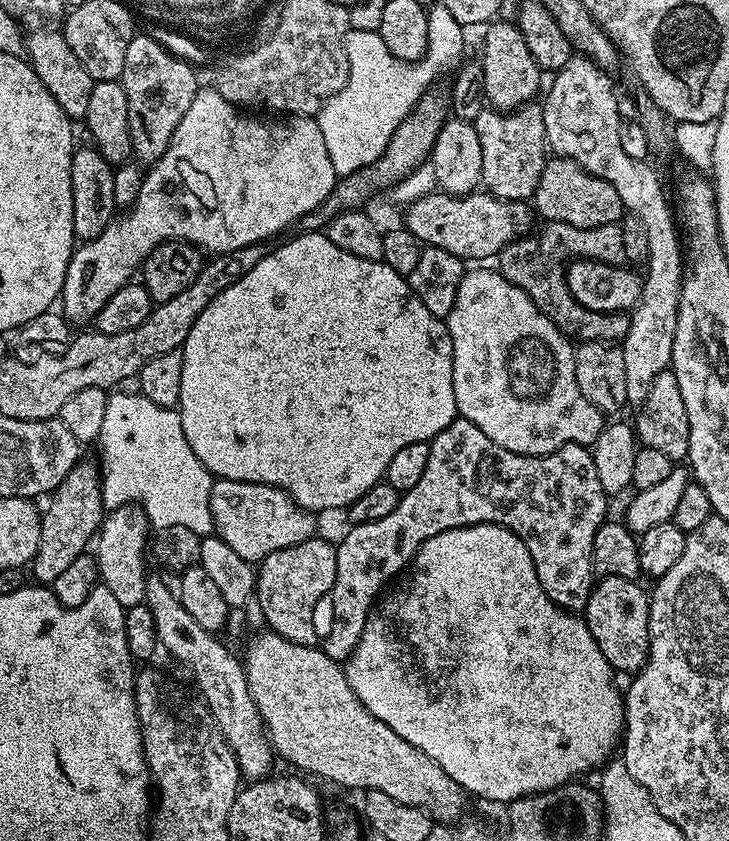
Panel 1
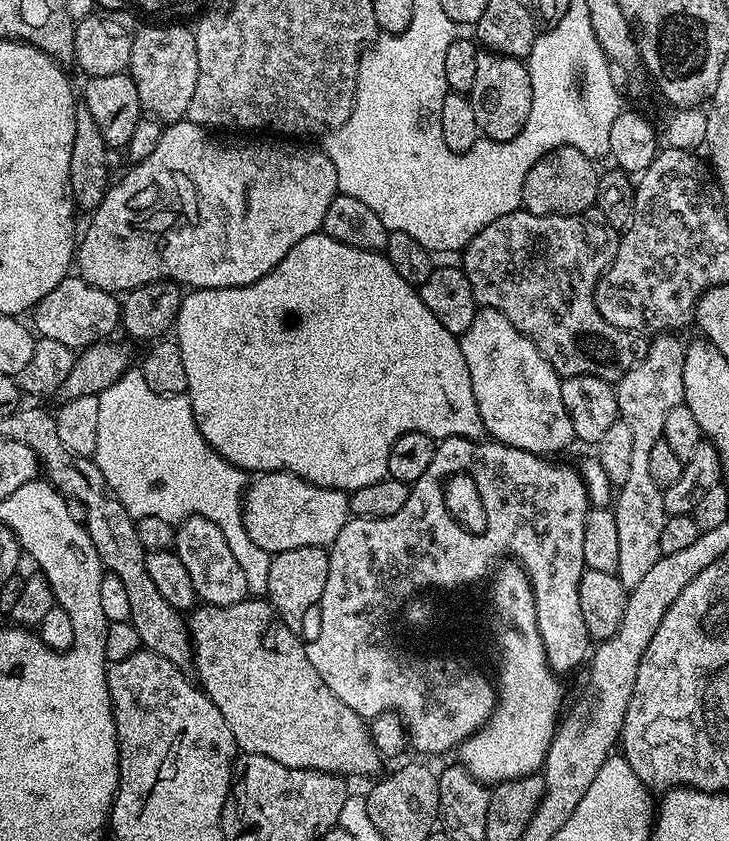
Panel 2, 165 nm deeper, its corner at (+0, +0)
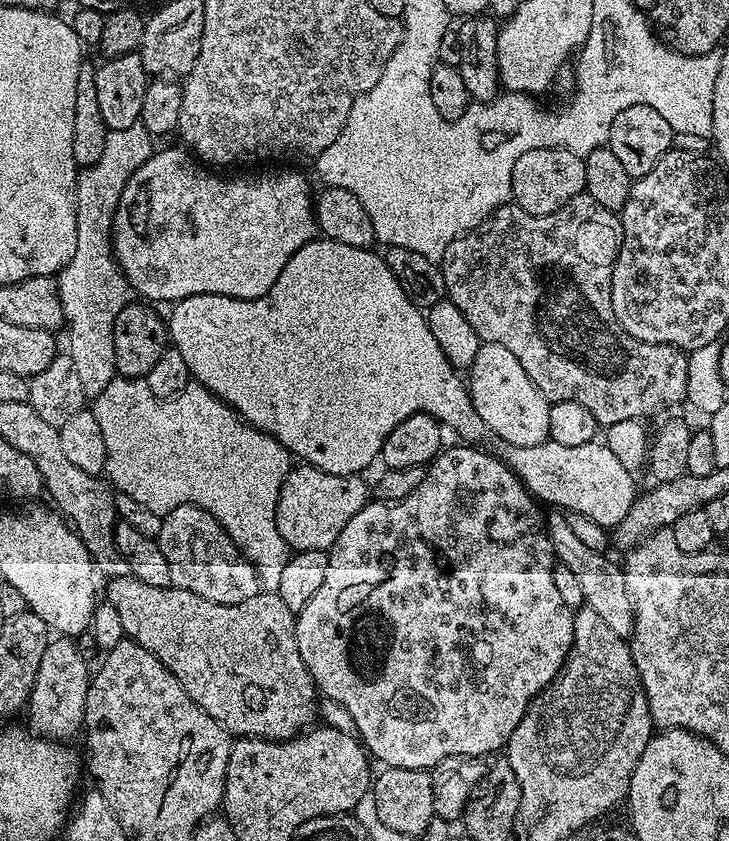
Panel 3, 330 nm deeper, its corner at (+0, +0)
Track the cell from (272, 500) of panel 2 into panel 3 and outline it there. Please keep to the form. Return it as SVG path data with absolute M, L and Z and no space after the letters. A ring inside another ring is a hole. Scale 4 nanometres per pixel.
M301 463L289 472L278 498L276 521L278 532L286 541L289 549L327 550L342 534L342 529L358 510L370 500L370 484L364 481L363 475L339 476L326 474L326 470L318 470L313 464Z

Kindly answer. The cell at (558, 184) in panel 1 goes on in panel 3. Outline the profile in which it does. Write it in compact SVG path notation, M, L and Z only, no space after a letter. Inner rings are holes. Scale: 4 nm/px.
M535 148L526 150L518 162L514 162L512 175L512 200L526 214L541 216L557 212L570 198L581 195L586 186L584 157L576 156L568 148Z

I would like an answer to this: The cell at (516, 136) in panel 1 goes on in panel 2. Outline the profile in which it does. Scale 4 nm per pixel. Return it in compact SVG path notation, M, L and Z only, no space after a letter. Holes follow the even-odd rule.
M487 50L477 51L476 61L478 66L474 69L474 86L470 99L474 106L477 129L490 140L514 138L522 130L522 126L526 126L526 118L530 118L532 109L528 65L523 59Z

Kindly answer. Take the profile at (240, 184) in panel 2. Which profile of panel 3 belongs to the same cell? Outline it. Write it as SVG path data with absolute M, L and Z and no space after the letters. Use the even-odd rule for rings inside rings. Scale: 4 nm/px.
M187 147L164 148L153 151L152 157L126 182L122 190L122 198L116 207L116 213L112 219L112 254L116 257L116 262L120 269L124 271L124 276L128 284L132 287L133 293L140 292L145 301L168 300L175 302L182 298L190 298L194 294L222 294L223 296L233 296L239 300L253 300L270 290L274 282L278 282L278 274L282 274L282 266L294 258L294 254L303 244L308 244L311 240L317 239L318 229L316 227L316 214L314 211L314 191L308 185L308 180L300 172L264 172L261 176L236 176L233 180L227 180L224 176L215 176L215 171L209 170L203 163L194 159L193 153Z

